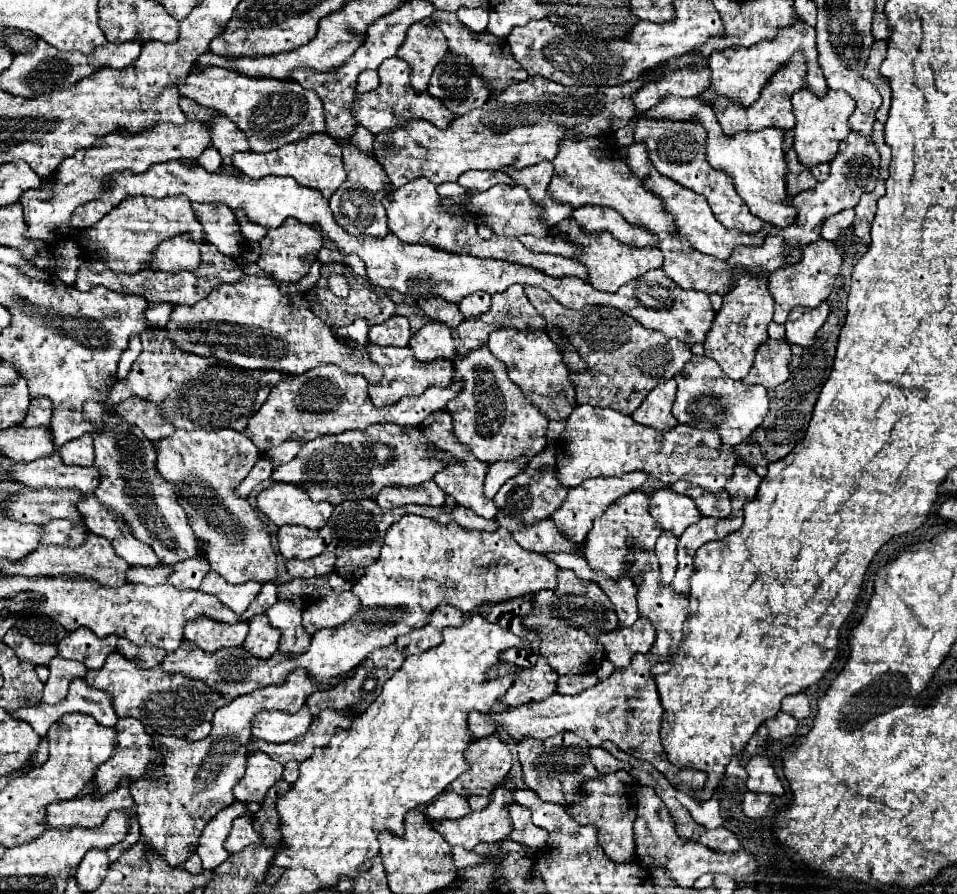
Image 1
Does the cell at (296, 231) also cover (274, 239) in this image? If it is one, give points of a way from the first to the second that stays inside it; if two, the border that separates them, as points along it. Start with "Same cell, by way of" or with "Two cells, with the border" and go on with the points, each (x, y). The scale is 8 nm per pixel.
Same cell, by way of (285, 233)

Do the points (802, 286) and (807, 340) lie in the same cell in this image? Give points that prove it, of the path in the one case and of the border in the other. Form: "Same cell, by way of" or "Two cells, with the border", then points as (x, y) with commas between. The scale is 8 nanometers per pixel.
Two cells, with the border (785, 325), (788, 315), (791, 313), (792, 309), (795, 309), (796, 307), (805, 307), (808, 309), (818, 308), (823, 302), (827, 301)

